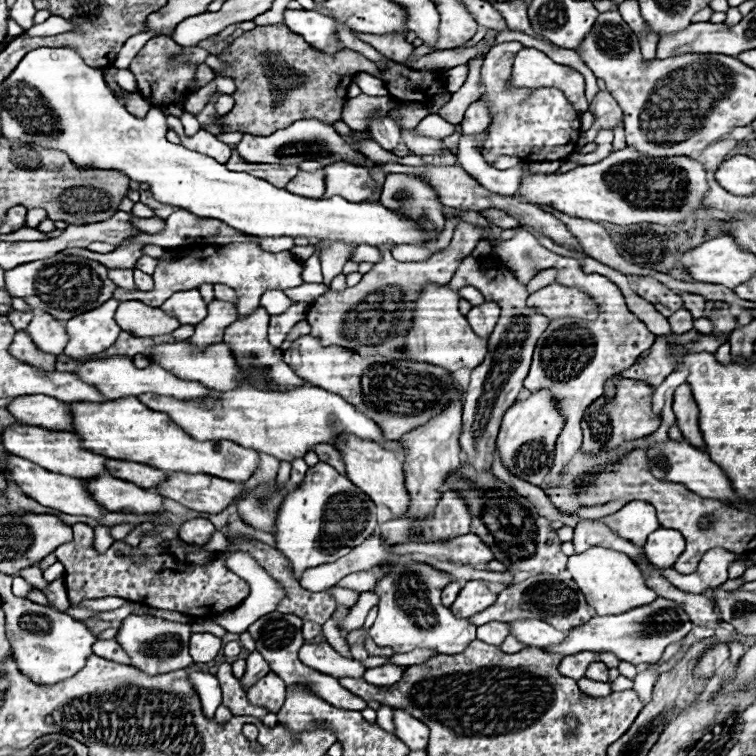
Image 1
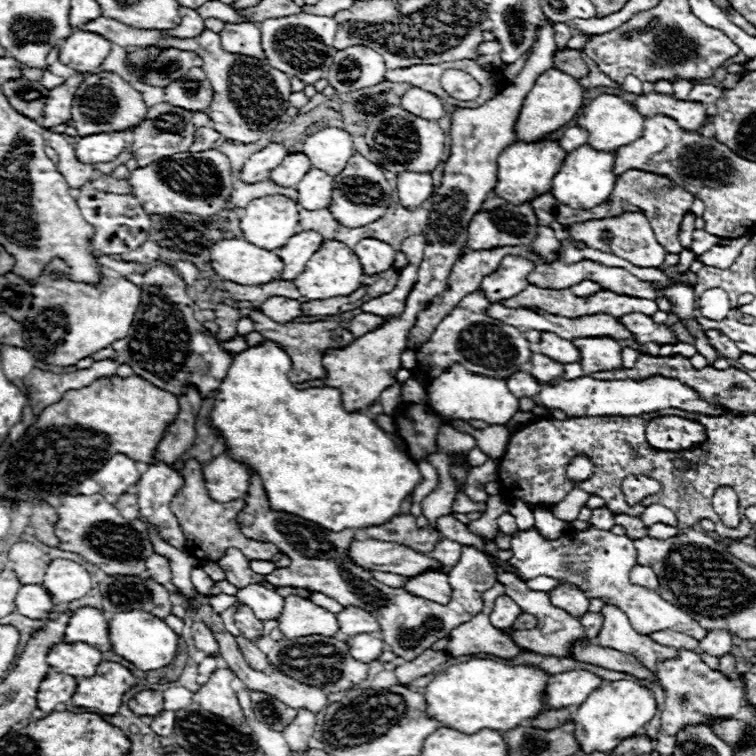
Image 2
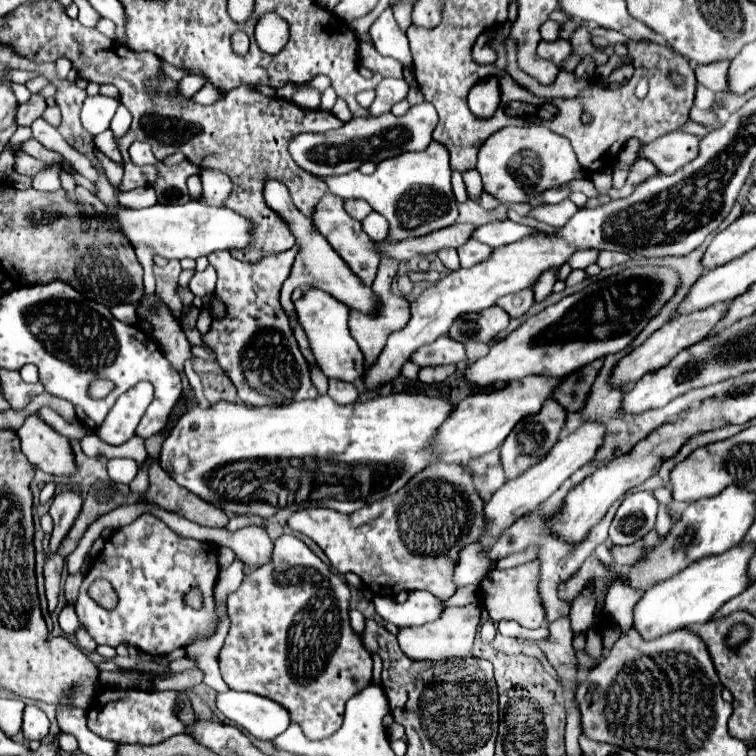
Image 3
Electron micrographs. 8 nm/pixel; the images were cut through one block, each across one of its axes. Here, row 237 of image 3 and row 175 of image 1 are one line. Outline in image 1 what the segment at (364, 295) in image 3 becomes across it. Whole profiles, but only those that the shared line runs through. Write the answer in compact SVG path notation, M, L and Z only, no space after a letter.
M318 170L314 174L298 172L286 184L286 190L292 194L304 194L306 198L322 198L322 194L324 194L324 172L322 170Z

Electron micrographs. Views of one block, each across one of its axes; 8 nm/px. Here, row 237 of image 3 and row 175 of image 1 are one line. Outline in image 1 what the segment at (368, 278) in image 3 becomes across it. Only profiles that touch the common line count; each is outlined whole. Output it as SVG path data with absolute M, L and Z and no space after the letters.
M336 162L324 168L324 198L340 194L352 202L362 202L372 194L372 178L364 166Z

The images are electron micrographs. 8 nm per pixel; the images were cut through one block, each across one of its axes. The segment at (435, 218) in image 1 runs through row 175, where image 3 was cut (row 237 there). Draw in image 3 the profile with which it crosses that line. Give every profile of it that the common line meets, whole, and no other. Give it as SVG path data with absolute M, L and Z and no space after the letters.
M434 140L424 152L400 154L378 164L376 172L366 176L360 170L352 170L344 176L324 178L328 190L342 198L366 200L376 212L380 212L390 222L388 240L396 242L408 238L408 232L430 234L434 230L452 226L458 218L456 198L450 186L450 164L448 150Z

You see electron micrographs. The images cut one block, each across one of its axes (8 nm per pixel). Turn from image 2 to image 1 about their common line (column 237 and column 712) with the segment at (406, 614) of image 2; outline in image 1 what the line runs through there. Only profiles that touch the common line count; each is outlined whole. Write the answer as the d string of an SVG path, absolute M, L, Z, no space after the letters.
M708 550L702 556L696 572L680 574L674 568L666 568L664 570L664 578L668 578L680 590L688 590L688 592L700 594L706 588L714 588L714 586L724 584L728 580L728 566L734 560L740 558L744 559L746 566L752 566L752 562L748 560L745 554L736 555L731 552L724 552L724 550Z

